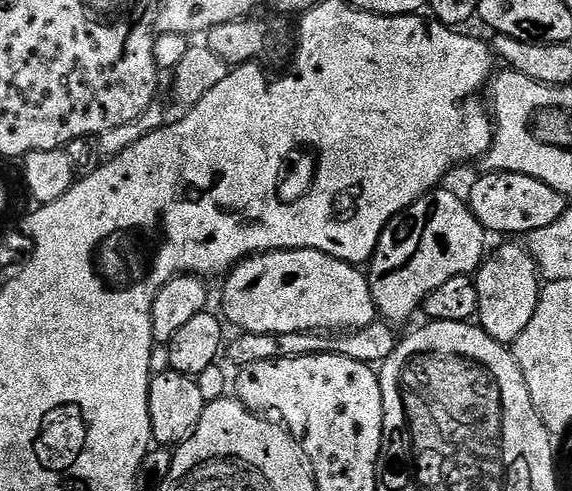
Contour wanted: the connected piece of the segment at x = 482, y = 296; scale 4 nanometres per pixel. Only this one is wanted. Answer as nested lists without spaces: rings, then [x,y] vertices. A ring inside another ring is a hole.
[[[507,241],[504,247],[499,247],[484,262],[477,272],[479,289],[478,326],[483,328],[489,337],[493,337],[504,345],[514,344],[517,337],[533,321],[533,313],[537,313],[539,296],[541,294],[541,276],[539,266],[527,251],[526,246],[515,241]]]

